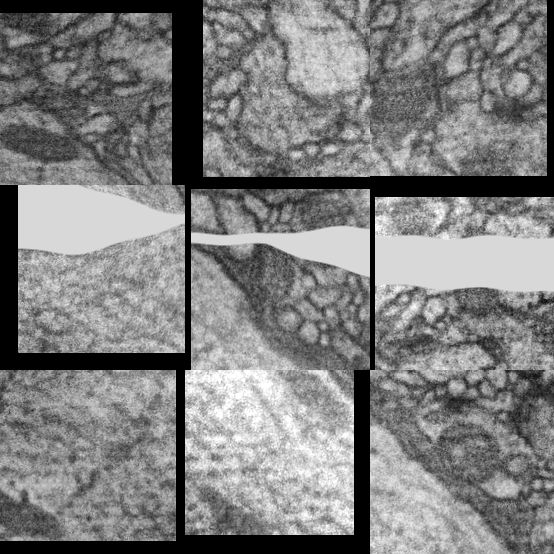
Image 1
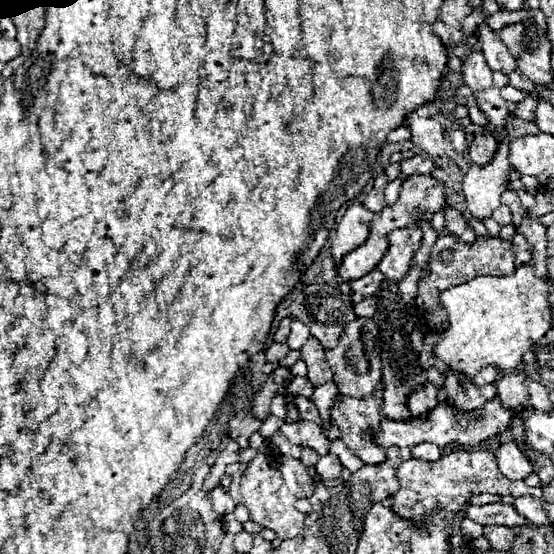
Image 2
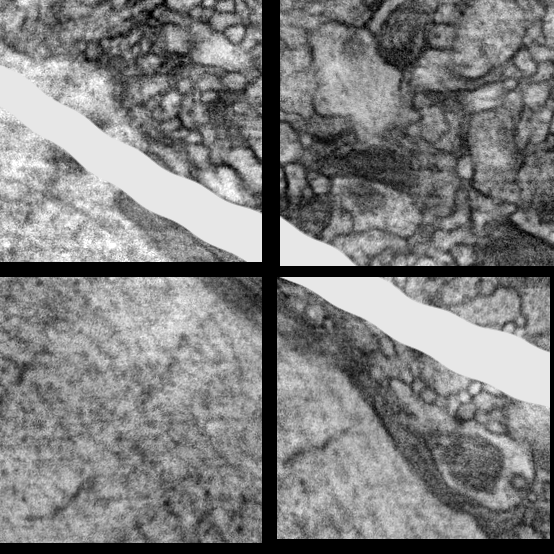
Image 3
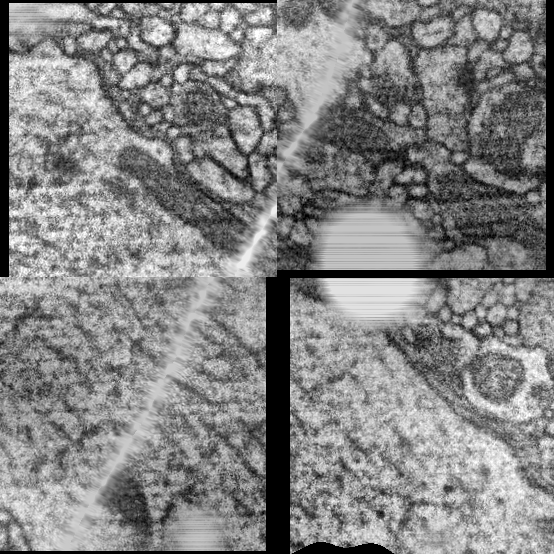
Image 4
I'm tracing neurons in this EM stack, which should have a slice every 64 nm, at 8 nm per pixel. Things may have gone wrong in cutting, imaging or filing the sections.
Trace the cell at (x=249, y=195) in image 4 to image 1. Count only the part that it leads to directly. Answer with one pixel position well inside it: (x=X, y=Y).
(x=196, y=210)

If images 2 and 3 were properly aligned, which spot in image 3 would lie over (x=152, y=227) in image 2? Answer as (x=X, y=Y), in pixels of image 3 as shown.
(x=156, y=411)

